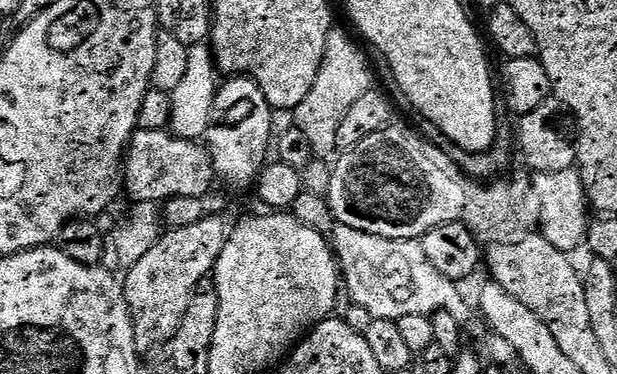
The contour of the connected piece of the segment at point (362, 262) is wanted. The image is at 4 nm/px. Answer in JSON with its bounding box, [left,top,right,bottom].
[331,225,469,322]

